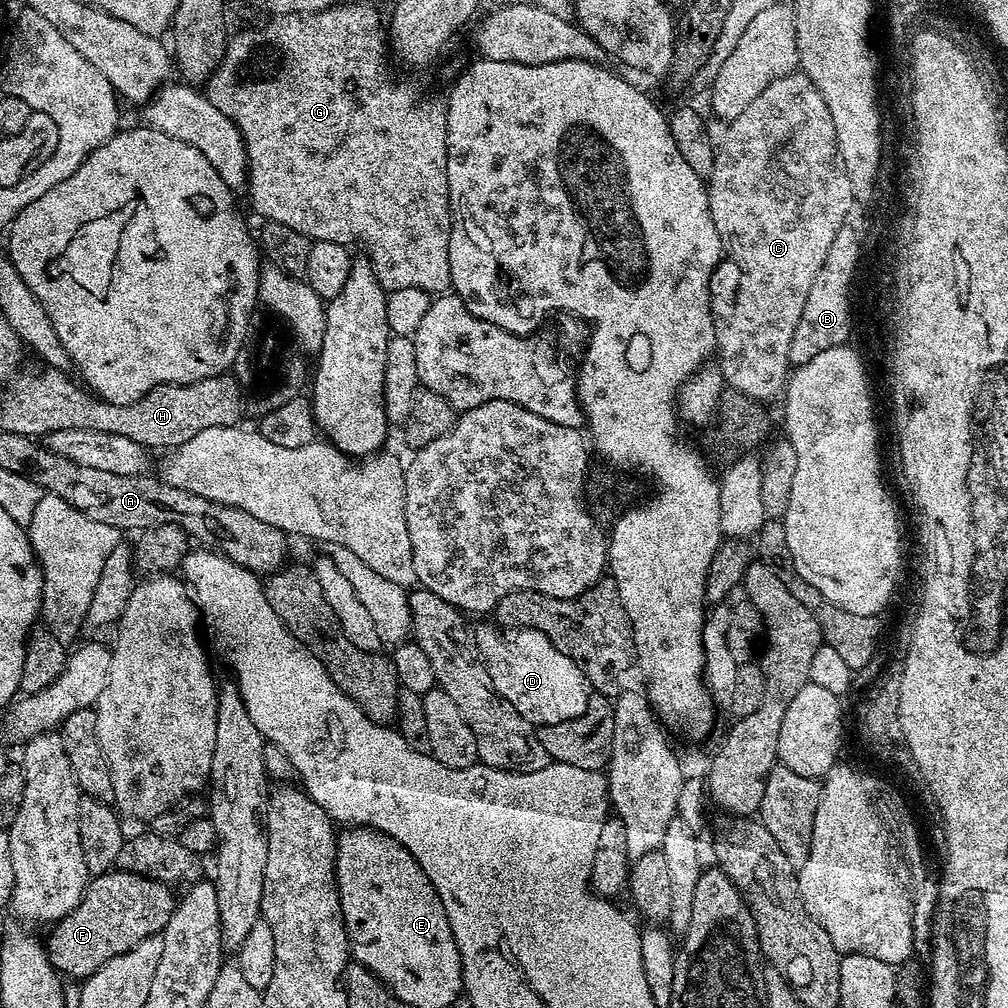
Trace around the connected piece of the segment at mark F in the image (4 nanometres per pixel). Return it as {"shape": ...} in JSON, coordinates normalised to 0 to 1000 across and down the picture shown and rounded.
{"shape":[[[112,863],[102,865],[99,869],[91,869],[77,899],[73,899],[73,903],[69,903],[69,907],[65,907],[61,913],[56,914],[54,920],[49,924],[53,925],[49,927],[48,933],[46,929],[50,954],[55,958],[57,964],[64,969],[72,968],[75,971],[72,973],[75,974],[92,968],[105,954],[109,954],[109,950],[137,938],[137,935],[141,935],[141,931],[160,928],[166,916],[169,915],[171,905],[177,896],[176,890],[171,890],[171,885],[172,882],[168,878],[132,865]]]}

